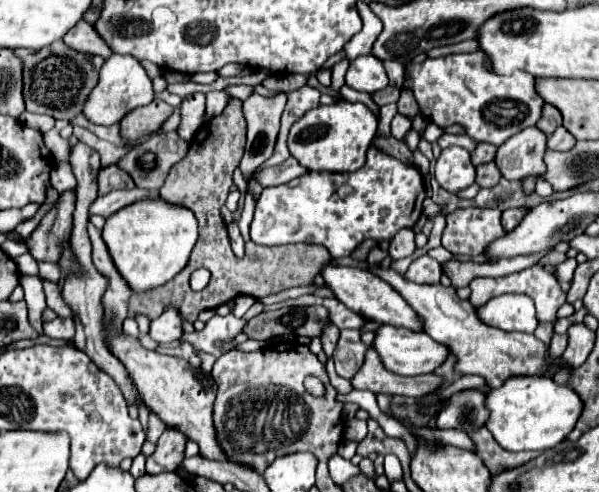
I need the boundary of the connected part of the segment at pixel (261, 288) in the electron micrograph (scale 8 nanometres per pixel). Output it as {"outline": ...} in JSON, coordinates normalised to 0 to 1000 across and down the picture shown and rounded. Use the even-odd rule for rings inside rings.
{"outline":[[[387,201],[381,217],[347,250],[334,258],[327,278],[317,291],[314,315],[284,343],[277,372],[267,384],[267,396],[280,413],[301,413],[317,421],[317,429],[331,445],[331,490],[324,498],[317,535],[277,579],[264,583],[264,591],[247,591],[244,600],[220,600],[214,612],[214,644],[244,640],[250,652],[267,644],[270,632],[287,620],[304,644],[317,657],[331,648],[331,636],[341,628],[361,628],[374,616],[384,616],[397,600],[441,604],[451,596],[464,596],[481,583],[521,579],[534,543],[548,535],[554,522],[541,502],[511,498],[511,494],[461,498],[437,502],[416,488],[409,494],[409,518],[397,526],[384,506],[384,486],[377,470],[377,453],[367,441],[367,421],[374,417],[384,384],[387,384],[387,352],[401,335],[411,291],[411,246],[401,234],[401,205]],[[344,543],[351,551],[351,575],[337,591],[321,591],[314,579],[314,563],[324,547]]]}

